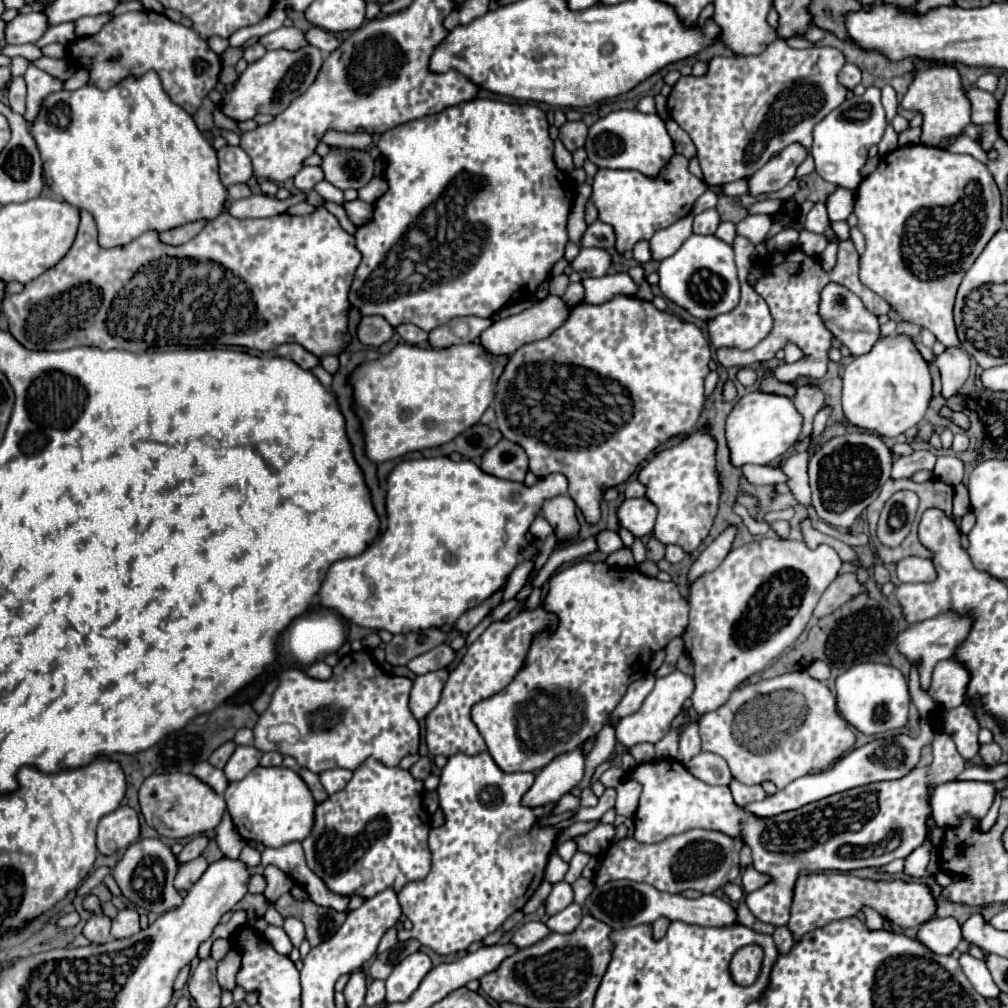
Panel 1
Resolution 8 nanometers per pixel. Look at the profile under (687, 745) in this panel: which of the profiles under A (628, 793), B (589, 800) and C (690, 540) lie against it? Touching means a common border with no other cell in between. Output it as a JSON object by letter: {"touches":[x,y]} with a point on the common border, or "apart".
{"A":"apart","B":"apart","C":"apart"}

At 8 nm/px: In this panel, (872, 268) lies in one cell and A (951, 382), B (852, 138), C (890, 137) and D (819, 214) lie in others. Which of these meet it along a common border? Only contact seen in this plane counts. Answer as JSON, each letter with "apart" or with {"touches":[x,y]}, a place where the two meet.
{"A":{"touches":[954,347]},"B":{"touches":[860,183]},"C":{"touches":[889,152]},"D":"apart"}

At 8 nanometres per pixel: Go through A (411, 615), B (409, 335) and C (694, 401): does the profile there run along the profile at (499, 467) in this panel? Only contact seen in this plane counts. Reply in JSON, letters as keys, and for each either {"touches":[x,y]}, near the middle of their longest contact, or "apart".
{"A":{"touches":[497,476]},"B":"apart","C":{"touches":[521,447]}}

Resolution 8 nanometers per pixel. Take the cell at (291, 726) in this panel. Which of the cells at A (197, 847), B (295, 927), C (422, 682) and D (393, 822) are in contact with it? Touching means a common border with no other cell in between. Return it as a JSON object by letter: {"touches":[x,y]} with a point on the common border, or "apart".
{"A":"apart","B":"apart","C":{"touches":[408,703]},"D":{"touches":[378,760]}}

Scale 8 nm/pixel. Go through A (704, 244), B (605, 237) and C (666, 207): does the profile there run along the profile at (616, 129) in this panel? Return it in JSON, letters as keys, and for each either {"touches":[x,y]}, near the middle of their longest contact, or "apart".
{"A":"apart","B":"apart","C":{"touches":[630,169]}}

